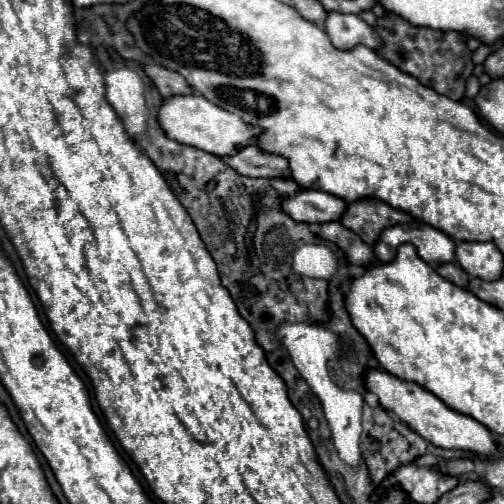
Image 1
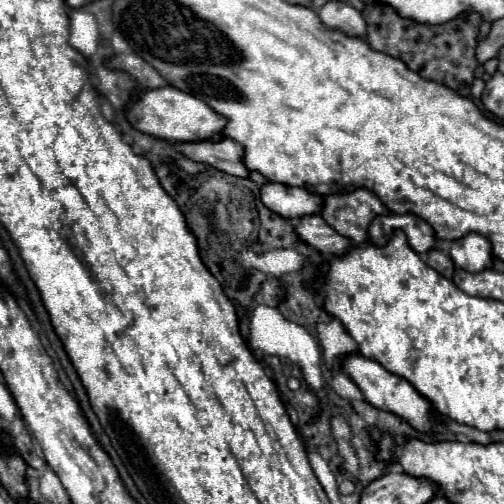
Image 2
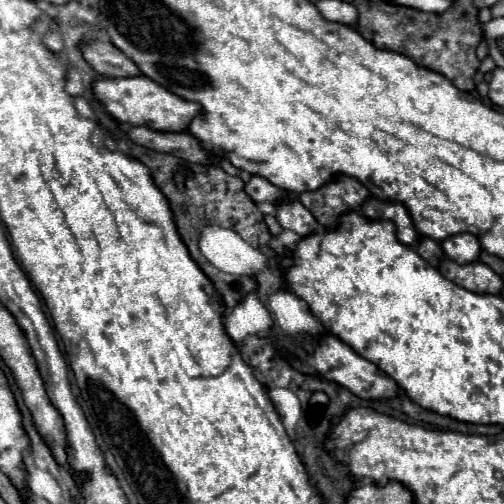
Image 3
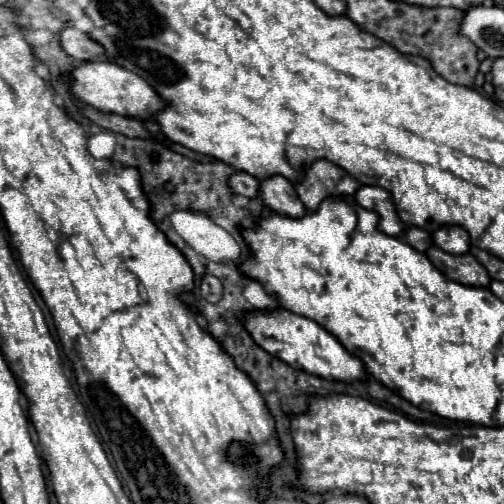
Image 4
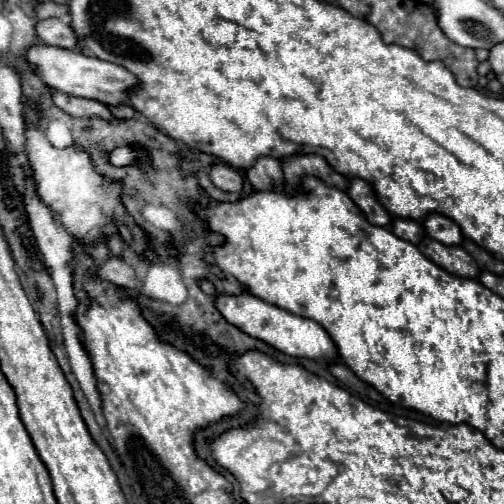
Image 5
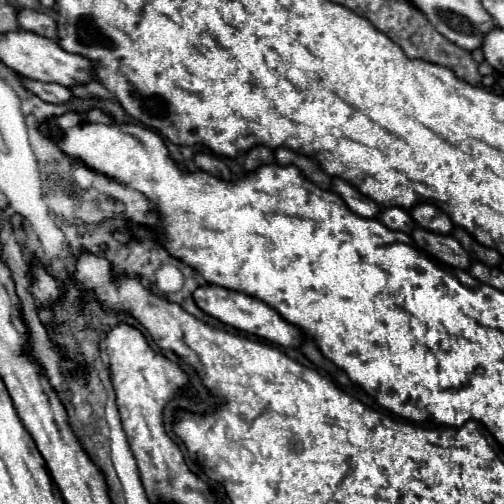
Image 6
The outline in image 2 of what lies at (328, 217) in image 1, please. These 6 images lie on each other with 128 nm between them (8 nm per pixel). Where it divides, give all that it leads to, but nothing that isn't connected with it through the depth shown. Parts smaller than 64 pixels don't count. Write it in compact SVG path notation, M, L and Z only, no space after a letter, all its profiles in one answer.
M268 182L262 186L262 200L268 208L288 220L320 214L324 206L324 198L320 198L320 194L308 192L306 188L290 188L276 182Z

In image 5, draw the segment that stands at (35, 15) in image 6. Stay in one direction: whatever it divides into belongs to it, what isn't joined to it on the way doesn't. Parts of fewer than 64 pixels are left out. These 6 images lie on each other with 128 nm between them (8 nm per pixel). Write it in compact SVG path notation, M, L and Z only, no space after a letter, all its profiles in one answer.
M60 18L44 20L36 26L36 32L44 44L66 48L66 50L78 48L78 36L74 34L72 26L66 20L60 20Z

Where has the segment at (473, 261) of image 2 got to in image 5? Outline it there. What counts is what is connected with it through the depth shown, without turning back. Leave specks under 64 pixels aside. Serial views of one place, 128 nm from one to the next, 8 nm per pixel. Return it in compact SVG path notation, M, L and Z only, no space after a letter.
M430 214L424 220L424 228L430 238L440 240L440 244L446 244L446 246L458 246L464 240L458 224L448 220L446 216L440 216L440 214Z

